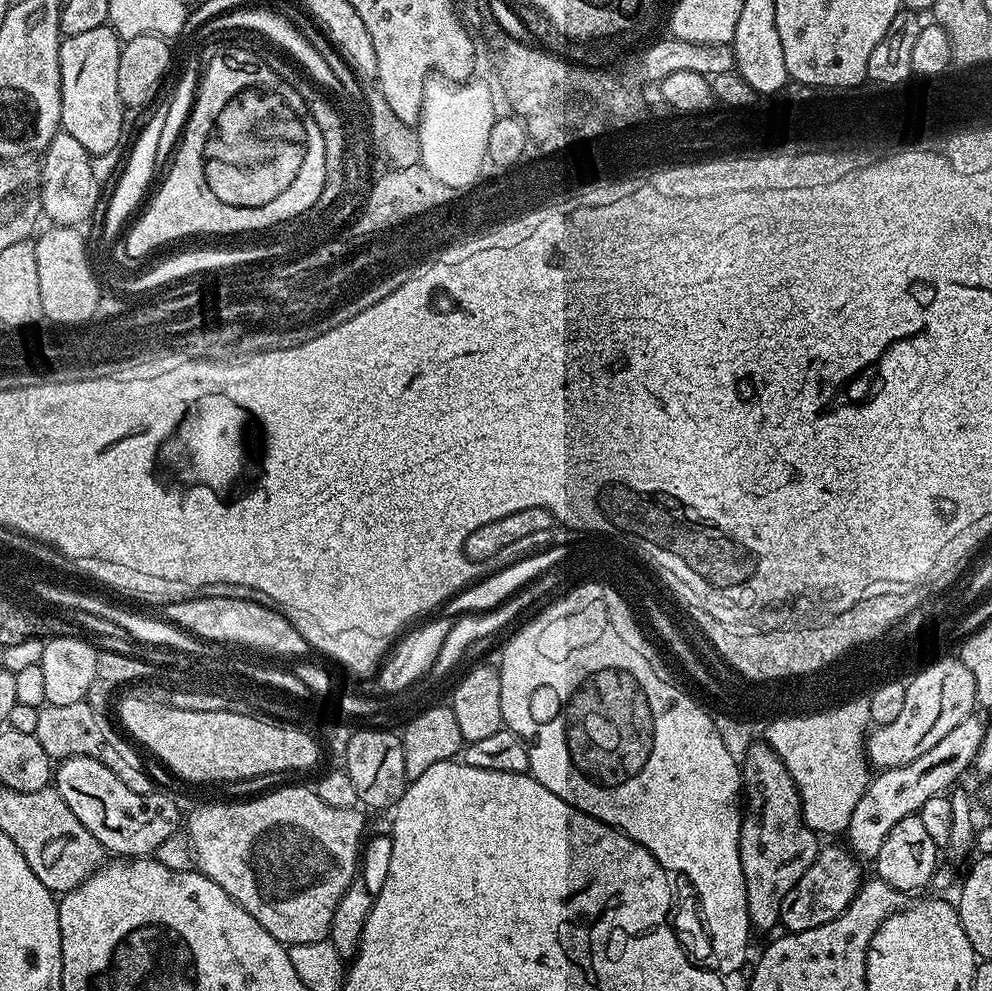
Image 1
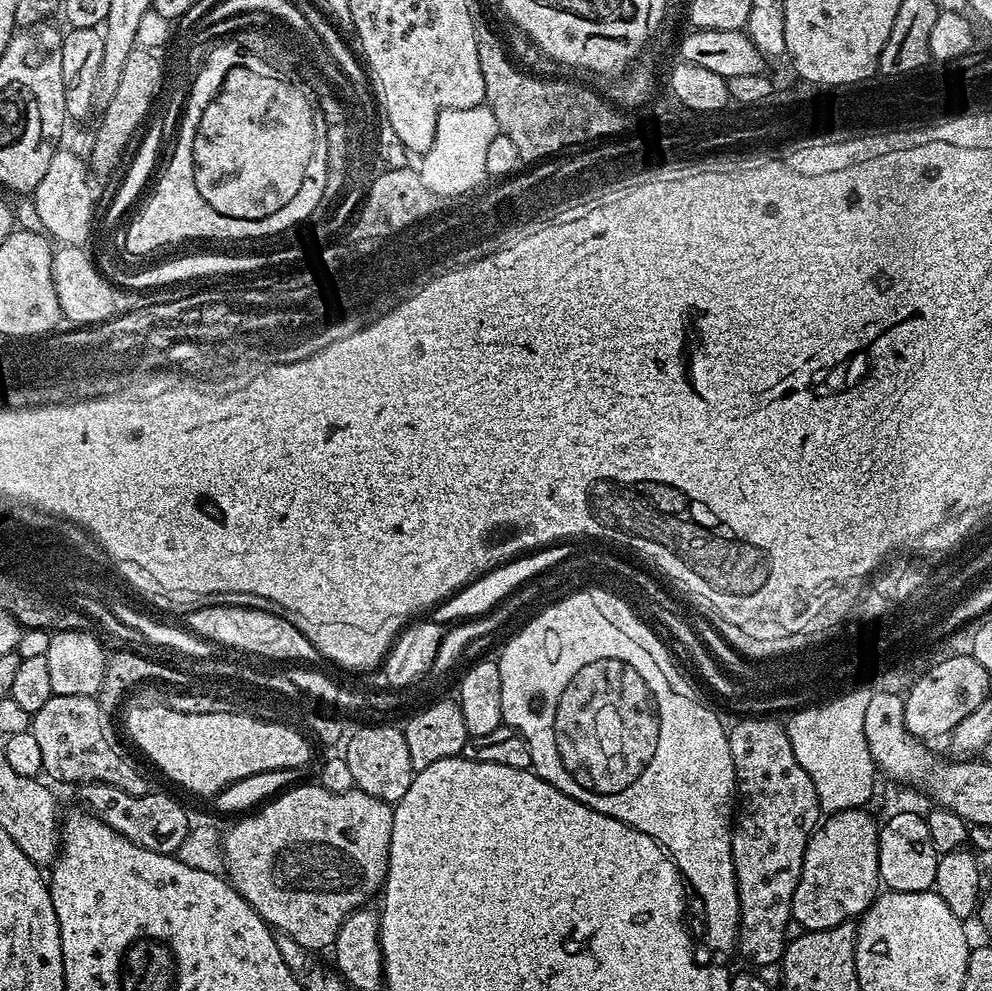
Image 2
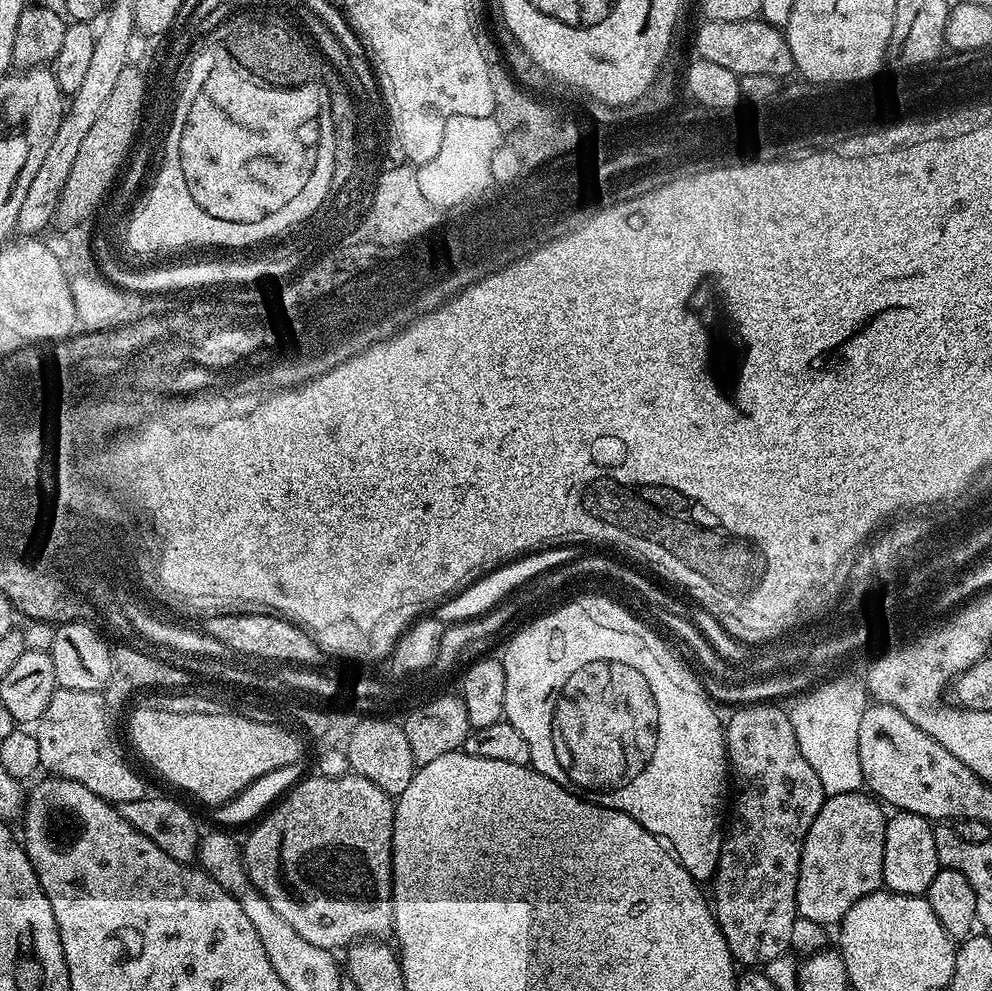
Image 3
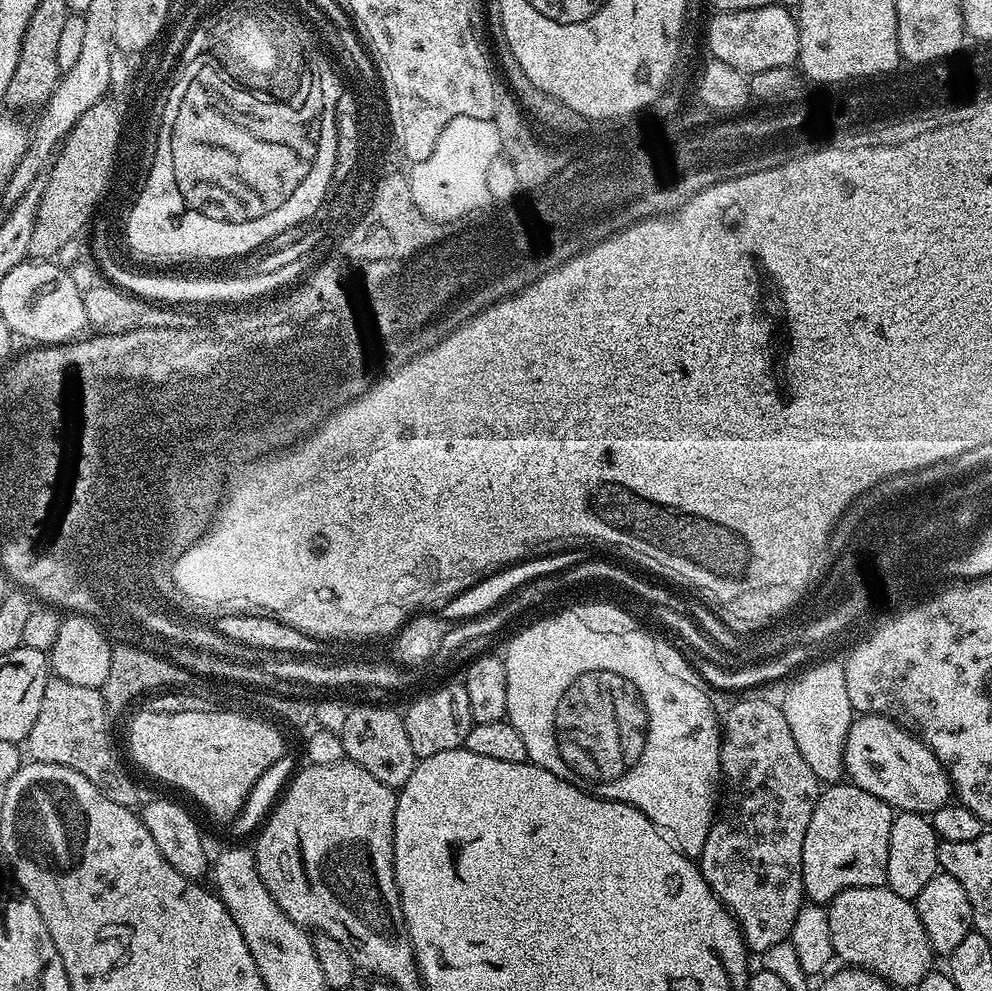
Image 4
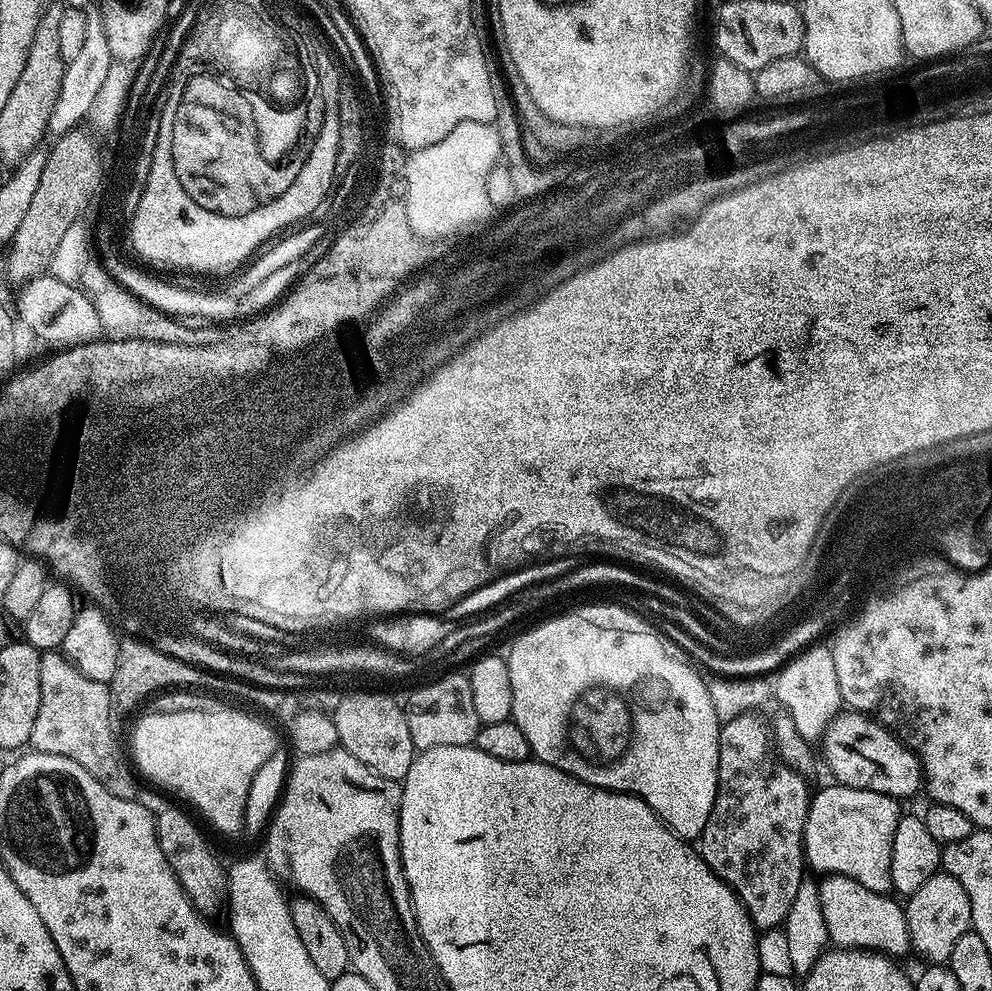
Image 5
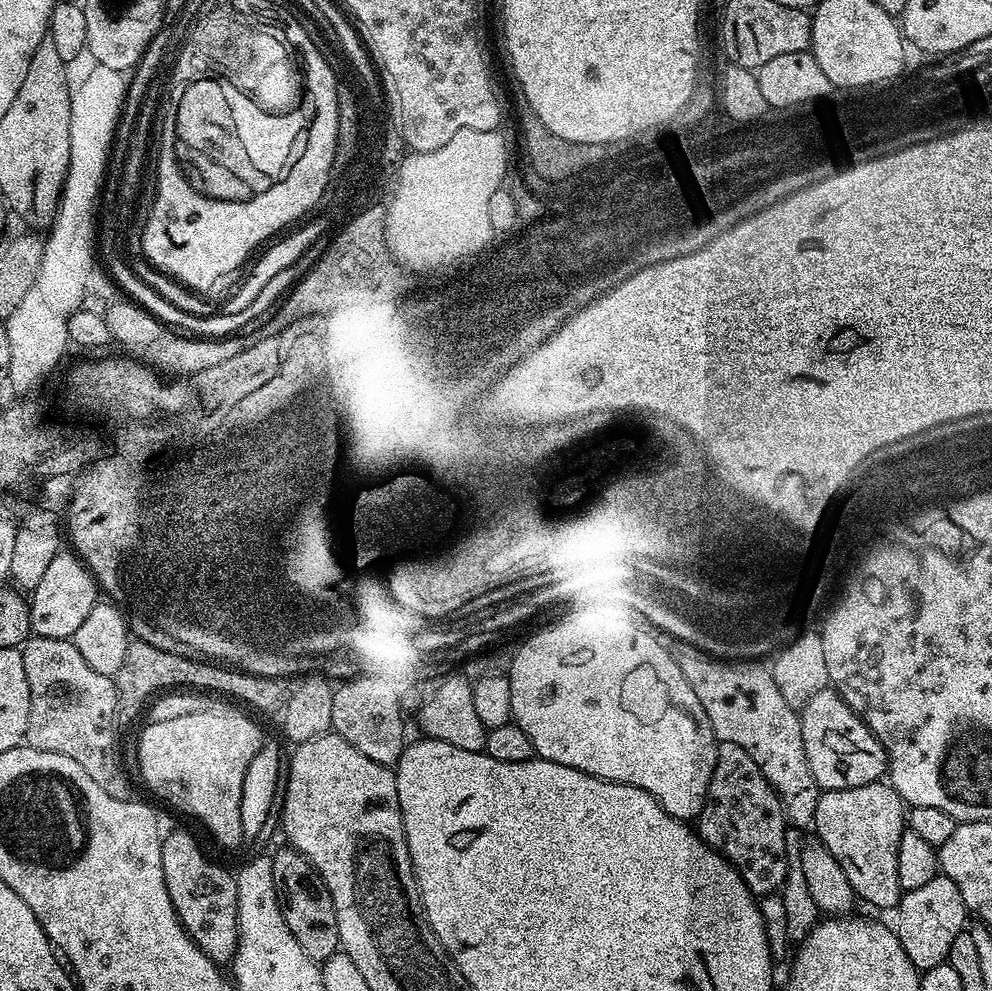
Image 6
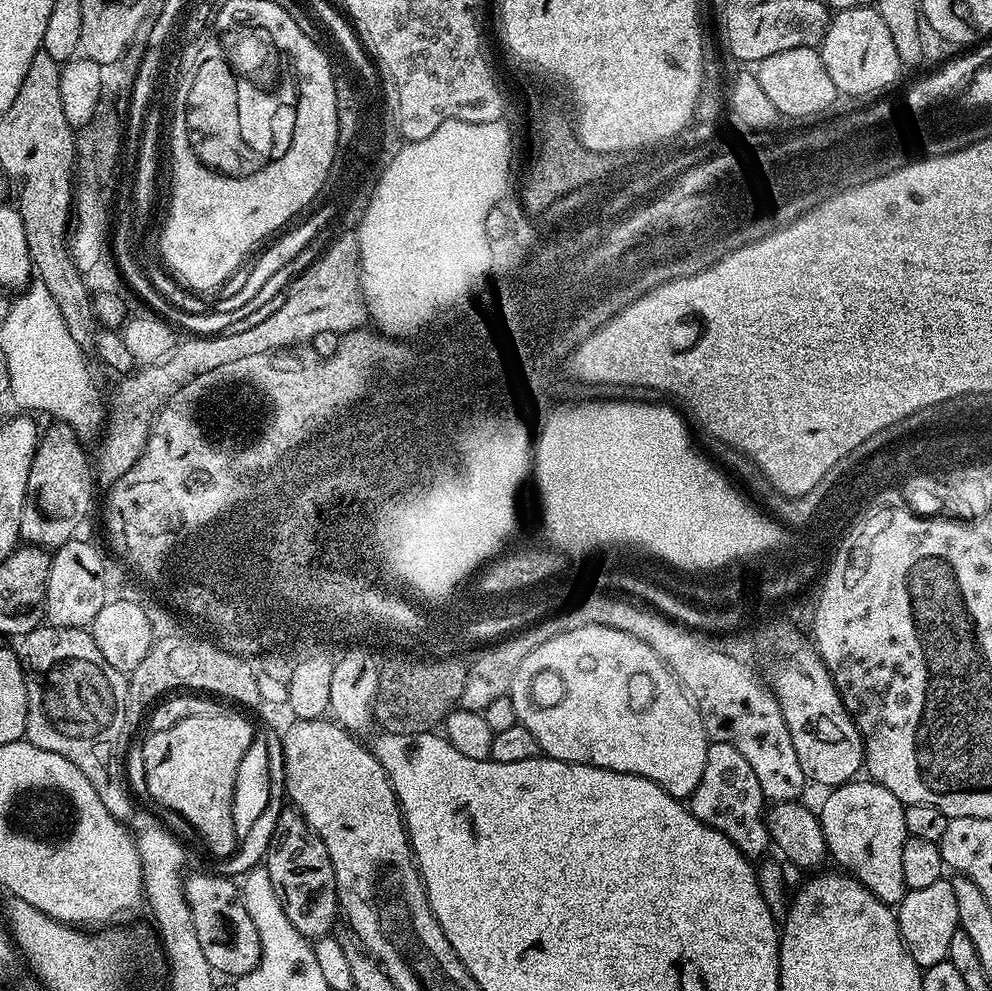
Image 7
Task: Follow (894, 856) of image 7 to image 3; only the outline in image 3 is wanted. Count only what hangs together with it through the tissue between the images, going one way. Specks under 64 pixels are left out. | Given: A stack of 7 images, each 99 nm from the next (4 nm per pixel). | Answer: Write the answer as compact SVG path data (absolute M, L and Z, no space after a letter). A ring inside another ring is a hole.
M864 790L825 799L818 818L814 818L806 834L800 859L796 891L796 910L800 918L823 926L836 926L858 898L881 891L886 823L883 810L881 801Z

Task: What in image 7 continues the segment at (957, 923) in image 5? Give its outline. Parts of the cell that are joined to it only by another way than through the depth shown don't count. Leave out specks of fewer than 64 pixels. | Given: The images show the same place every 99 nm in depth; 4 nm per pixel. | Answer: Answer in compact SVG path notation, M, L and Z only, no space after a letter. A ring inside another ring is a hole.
M941 878L930 886L922 886L922 890L905 892L895 913L902 942L910 958L914 958L914 962L921 970L938 966L938 962L948 958L950 938L954 938L960 927L958 905L954 899L951 879Z

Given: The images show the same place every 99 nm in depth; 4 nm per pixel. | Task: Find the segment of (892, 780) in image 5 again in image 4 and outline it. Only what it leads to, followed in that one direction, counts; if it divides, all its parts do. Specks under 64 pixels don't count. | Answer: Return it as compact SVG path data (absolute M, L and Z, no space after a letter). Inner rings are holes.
M860 714L853 719L844 743L844 770L851 783L874 794L874 798L882 798L893 810L901 812L931 814L942 805L949 803L954 796L948 772L938 762L936 755L925 746L919 736L909 731L905 725L896 724L885 716Z

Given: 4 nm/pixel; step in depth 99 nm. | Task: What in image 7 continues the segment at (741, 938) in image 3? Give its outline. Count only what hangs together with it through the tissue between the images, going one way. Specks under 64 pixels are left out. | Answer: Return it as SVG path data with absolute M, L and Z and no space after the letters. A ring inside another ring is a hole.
M726 742L709 743L706 750L706 770L702 770L702 782L690 797L690 807L694 818L706 826L726 834L734 846L749 858L760 858L770 848L768 821L766 819L766 801L762 786L750 767L750 762Z

